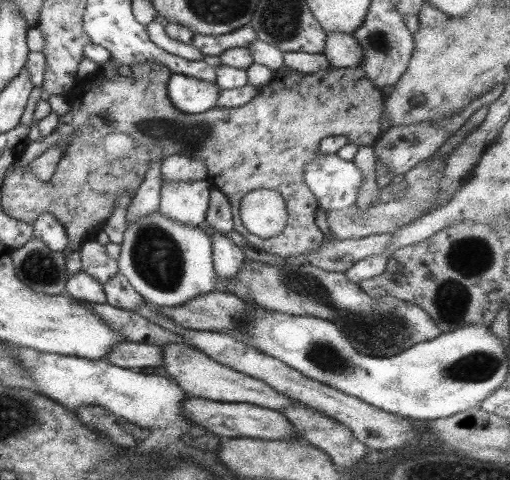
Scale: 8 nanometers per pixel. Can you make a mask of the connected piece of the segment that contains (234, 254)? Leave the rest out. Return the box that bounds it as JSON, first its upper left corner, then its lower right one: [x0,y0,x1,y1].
[211,234,246,279]

